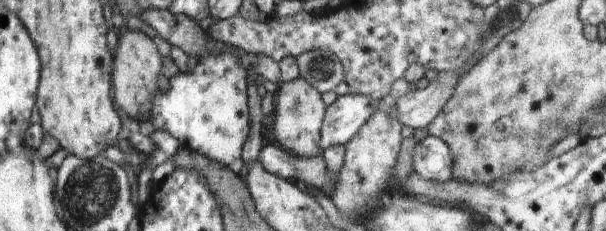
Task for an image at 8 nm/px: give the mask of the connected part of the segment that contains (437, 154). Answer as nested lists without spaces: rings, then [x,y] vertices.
[[[429,134],[416,145],[413,170],[424,180],[444,182],[452,177],[452,167],[452,155],[441,138]]]

